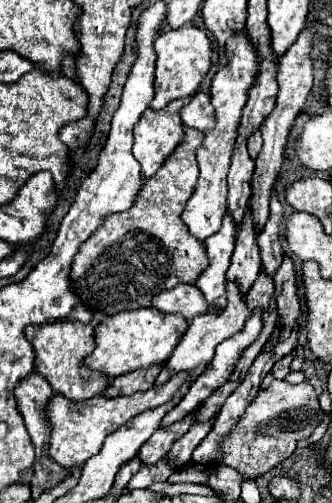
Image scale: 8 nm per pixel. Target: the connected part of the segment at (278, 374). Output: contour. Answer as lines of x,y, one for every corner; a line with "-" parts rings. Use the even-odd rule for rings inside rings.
293,349
289,355
281,357
281,359
275,363
275,367
271,369
273,375
275,375
275,379
285,379
285,377
289,375
289,371
291,371
291,361
293,361
293,359
295,359
295,349

